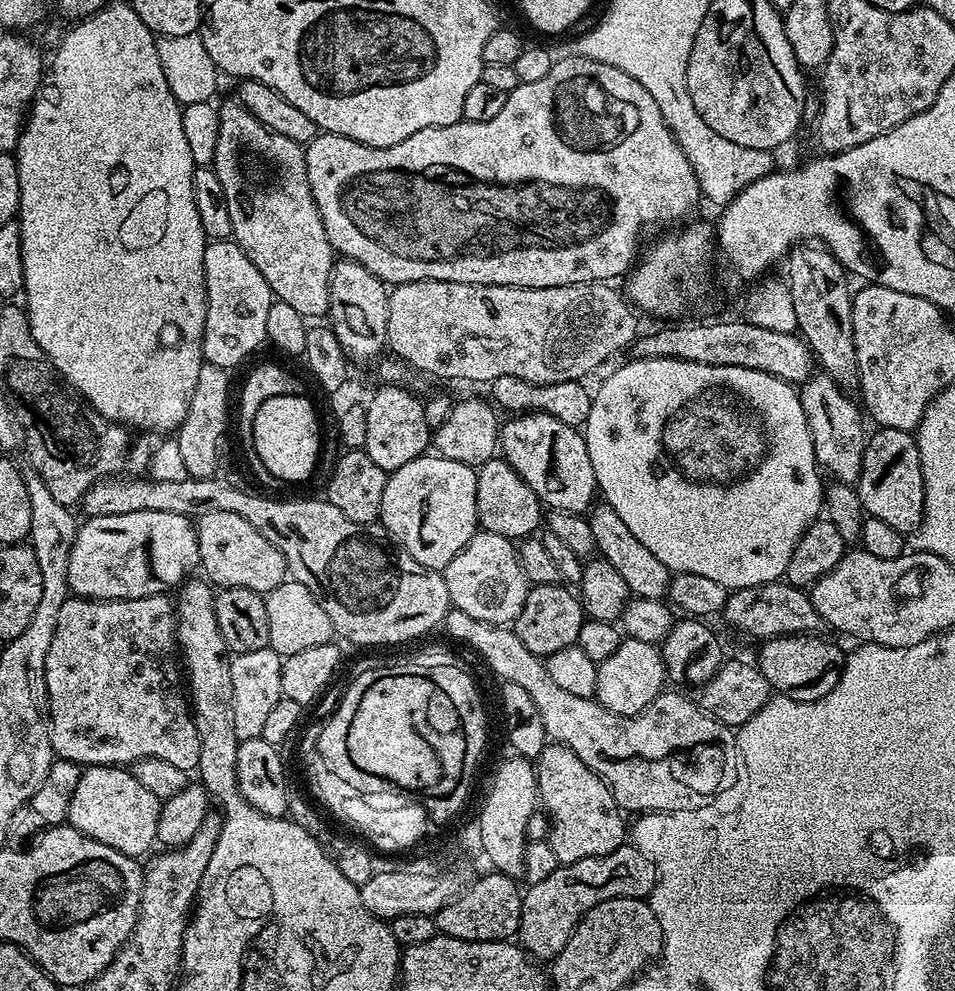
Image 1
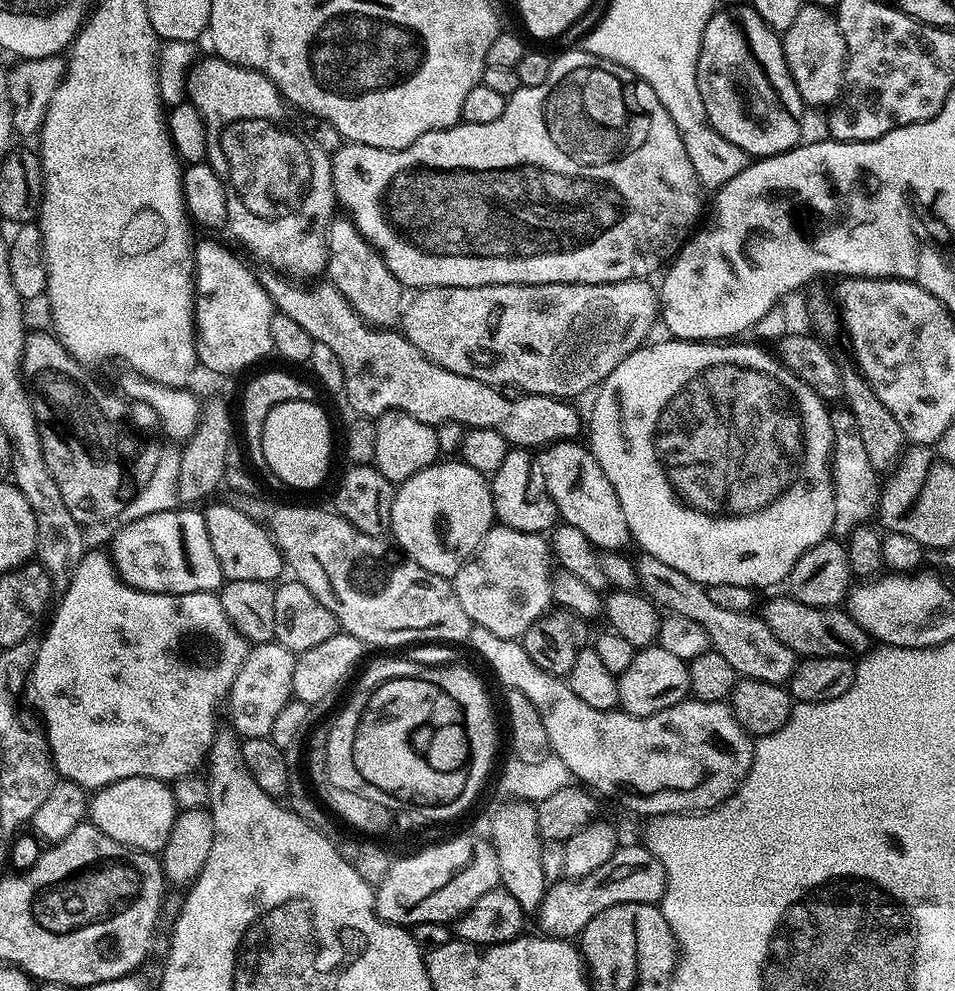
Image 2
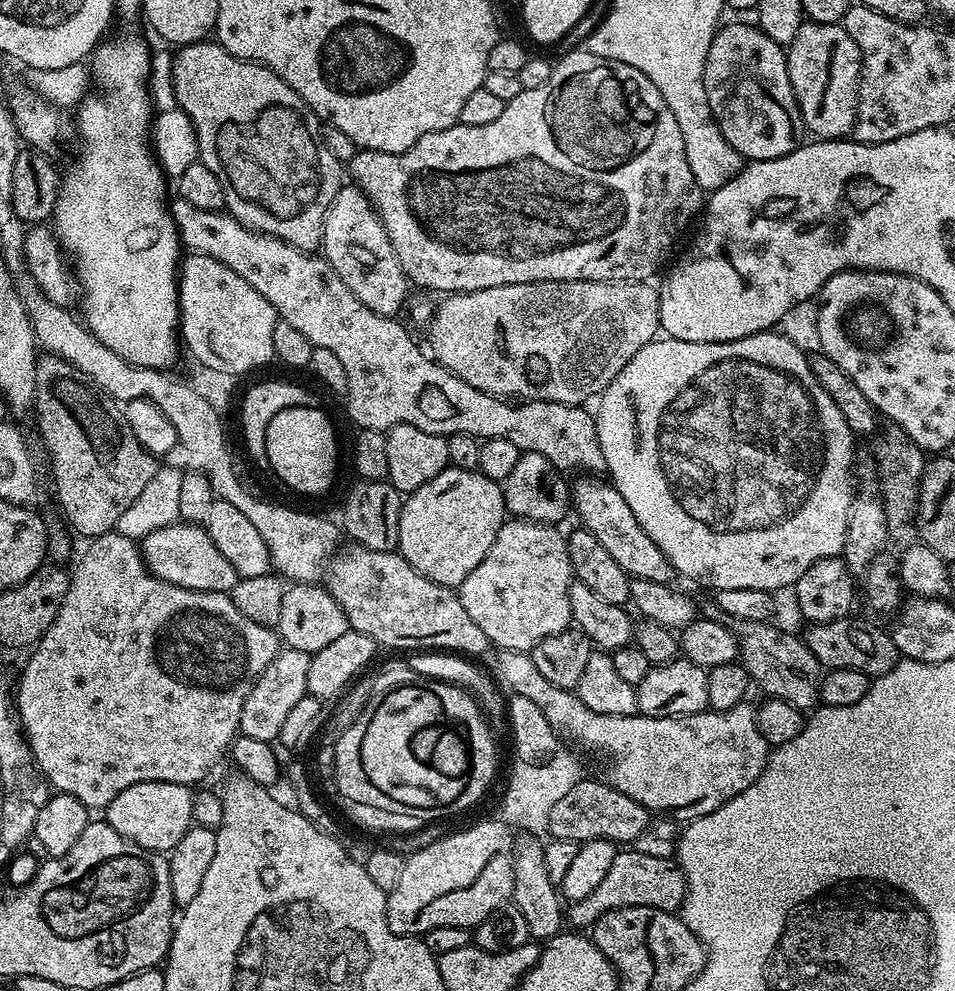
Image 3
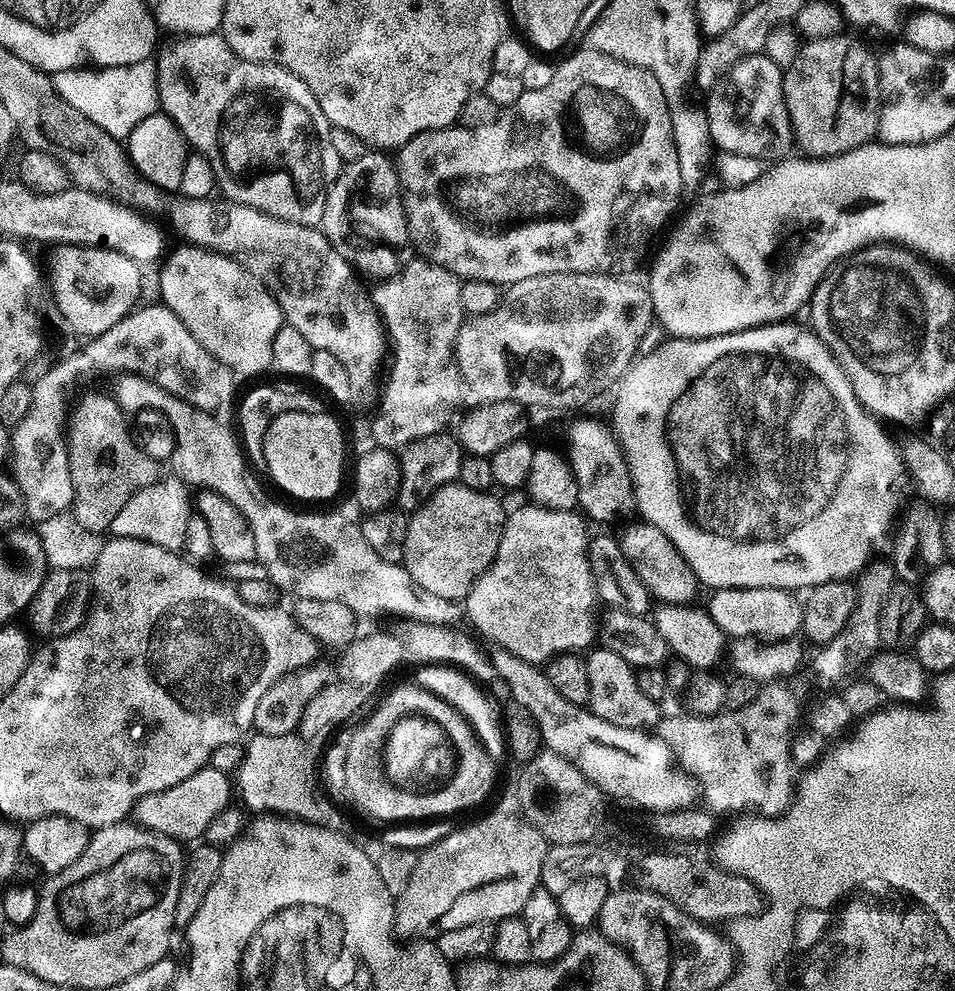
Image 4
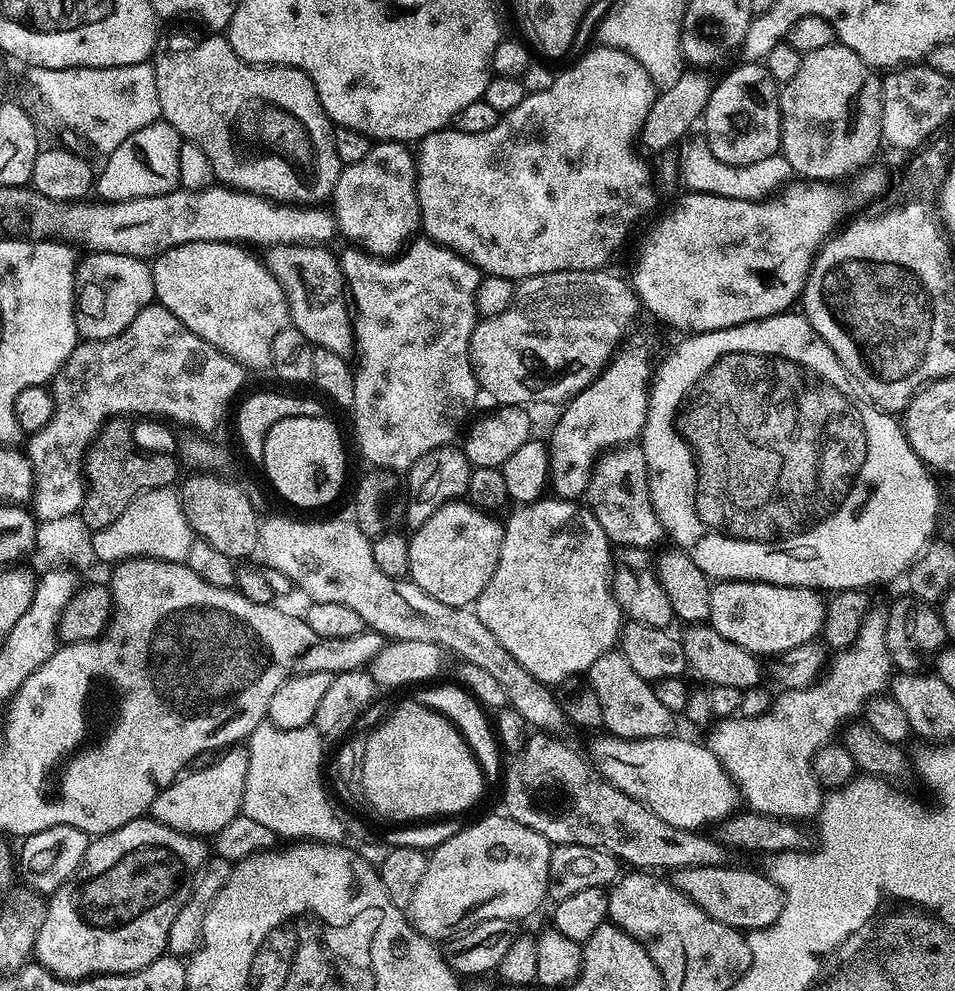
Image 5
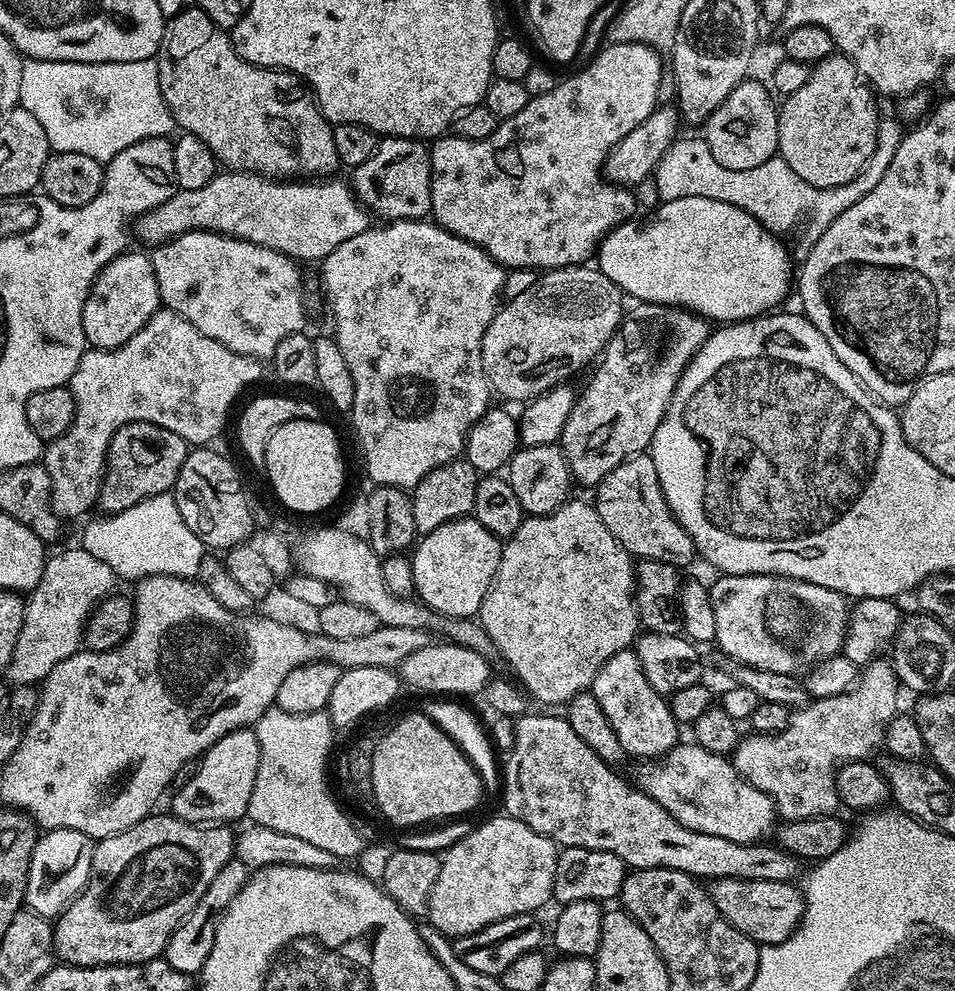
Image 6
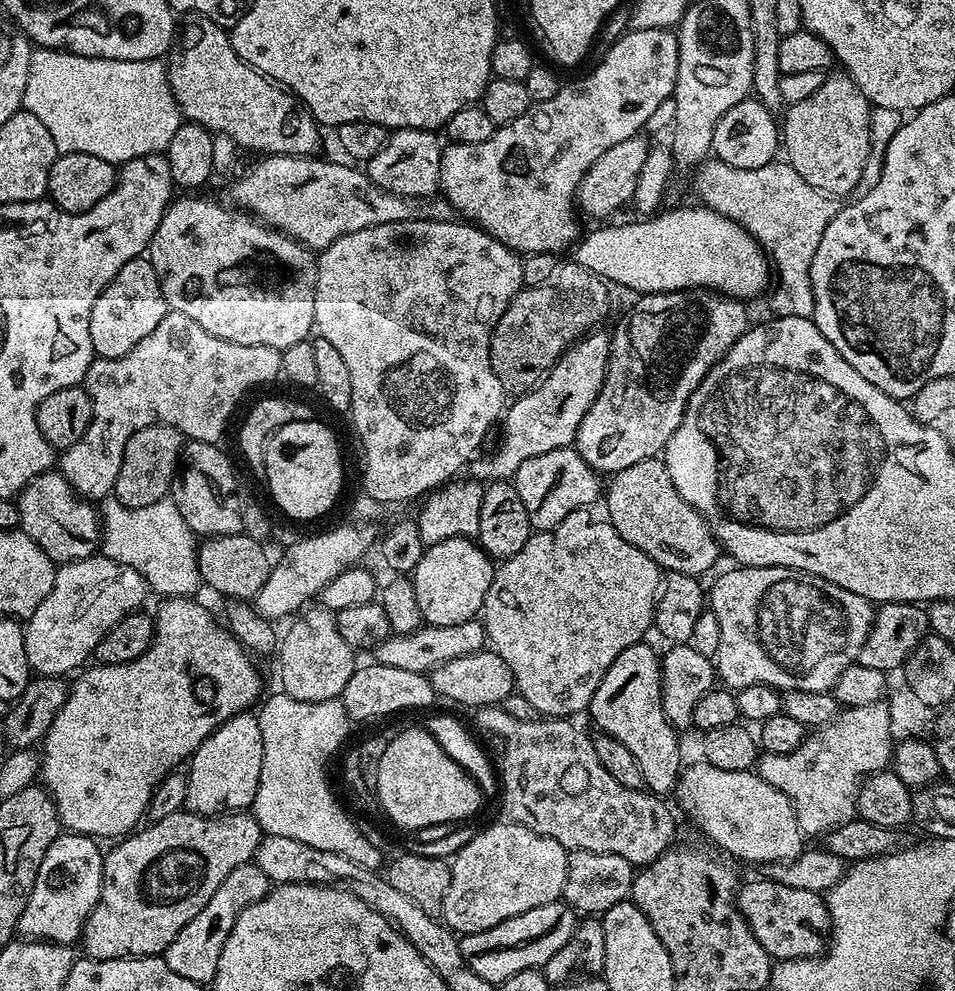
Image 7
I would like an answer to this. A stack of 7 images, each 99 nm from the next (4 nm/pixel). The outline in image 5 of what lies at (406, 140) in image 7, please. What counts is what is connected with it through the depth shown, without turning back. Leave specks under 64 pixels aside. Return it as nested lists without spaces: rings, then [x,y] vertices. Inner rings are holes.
[[[385,140],[373,143],[370,154],[353,164],[341,167],[340,177],[330,197],[330,211],[336,222],[336,231],[355,246],[377,258],[392,258],[417,235],[420,228],[420,207],[416,197],[416,162],[407,143]]]

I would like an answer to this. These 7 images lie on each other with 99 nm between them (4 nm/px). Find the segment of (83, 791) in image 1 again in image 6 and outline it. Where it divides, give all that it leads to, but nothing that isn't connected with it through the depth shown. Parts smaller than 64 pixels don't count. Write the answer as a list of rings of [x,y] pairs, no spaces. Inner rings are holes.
[[[251,727],[239,728],[218,738],[218,742],[199,757],[197,773],[171,793],[171,815],[187,824],[205,826],[224,826],[232,822],[228,820],[247,817],[254,778],[258,778],[259,761],[258,738]]]

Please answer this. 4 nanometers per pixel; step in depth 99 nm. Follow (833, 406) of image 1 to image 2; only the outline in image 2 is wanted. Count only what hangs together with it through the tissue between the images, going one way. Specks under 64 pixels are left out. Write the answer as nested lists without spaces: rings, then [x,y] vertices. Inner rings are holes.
[[[846,410],[831,417],[832,423],[832,458],[830,469],[832,471],[832,488],[834,490],[834,514],[836,521],[832,527],[837,537],[846,538],[856,527],[873,519],[876,511],[876,503],[880,501],[880,489],[878,487],[878,469],[866,458],[866,446],[862,446],[862,434],[858,434],[858,426],[854,418]]]

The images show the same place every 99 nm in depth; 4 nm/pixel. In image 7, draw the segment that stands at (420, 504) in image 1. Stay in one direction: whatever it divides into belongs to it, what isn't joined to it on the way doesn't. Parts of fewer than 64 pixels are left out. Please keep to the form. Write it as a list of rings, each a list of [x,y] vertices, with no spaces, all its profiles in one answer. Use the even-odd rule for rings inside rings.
[[[467,536],[446,538],[446,542],[427,545],[422,554],[421,561],[410,573],[414,586],[414,594],[418,594],[418,610],[423,623],[434,626],[458,626],[467,620],[477,619],[481,615],[486,602],[486,590],[490,590],[490,582],[494,578],[497,565],[475,539]]]

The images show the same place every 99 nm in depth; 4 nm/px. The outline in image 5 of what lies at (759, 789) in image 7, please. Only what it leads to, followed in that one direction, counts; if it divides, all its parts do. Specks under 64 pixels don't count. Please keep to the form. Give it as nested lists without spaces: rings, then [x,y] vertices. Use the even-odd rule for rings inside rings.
[[[679,734],[641,740],[603,735],[586,751],[592,767],[603,780],[610,781],[615,788],[622,790],[622,794],[642,802],[642,806],[658,814],[662,822],[670,822],[670,826],[675,828],[702,830],[737,811],[736,786],[716,755],[703,743],[683,740]]]

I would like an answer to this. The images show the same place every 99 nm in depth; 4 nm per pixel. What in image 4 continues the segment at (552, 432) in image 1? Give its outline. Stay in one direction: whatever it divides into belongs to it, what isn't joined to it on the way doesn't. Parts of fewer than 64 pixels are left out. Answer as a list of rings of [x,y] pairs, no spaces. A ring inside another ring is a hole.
[[[637,522],[637,524],[628,524],[624,528],[624,533],[619,533],[620,550],[626,562],[634,566],[634,574],[642,578],[642,586],[646,586],[649,597],[653,601],[661,604],[692,604],[695,601],[696,588],[698,581],[694,570],[678,554],[678,546],[658,530],[658,526]]]

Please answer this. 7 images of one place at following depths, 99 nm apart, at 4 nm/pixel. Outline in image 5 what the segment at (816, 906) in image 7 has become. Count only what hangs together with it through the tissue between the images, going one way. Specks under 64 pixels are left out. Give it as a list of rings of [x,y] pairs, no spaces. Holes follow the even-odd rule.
[[[724,864],[714,866],[689,866],[677,868],[671,873],[670,882],[690,902],[697,904],[710,918],[731,928],[751,930],[770,926],[782,914],[784,895],[763,871],[751,872],[748,868],[728,868]]]

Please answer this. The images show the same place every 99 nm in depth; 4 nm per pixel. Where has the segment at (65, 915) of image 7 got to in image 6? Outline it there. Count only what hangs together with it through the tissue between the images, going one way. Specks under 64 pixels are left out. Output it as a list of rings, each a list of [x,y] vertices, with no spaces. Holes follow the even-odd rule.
[[[49,828],[37,835],[36,845],[30,854],[28,885],[24,895],[27,911],[42,917],[59,918],[90,878],[93,847],[92,837],[78,830]]]

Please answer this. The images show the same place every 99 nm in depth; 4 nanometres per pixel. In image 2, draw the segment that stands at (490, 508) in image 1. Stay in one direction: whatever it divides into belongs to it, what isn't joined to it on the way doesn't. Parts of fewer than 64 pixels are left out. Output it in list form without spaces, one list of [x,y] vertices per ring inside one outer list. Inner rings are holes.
[[[509,447],[502,466],[491,473],[492,502],[499,523],[523,532],[547,533],[557,523],[556,507],[534,467],[534,456],[529,449]]]

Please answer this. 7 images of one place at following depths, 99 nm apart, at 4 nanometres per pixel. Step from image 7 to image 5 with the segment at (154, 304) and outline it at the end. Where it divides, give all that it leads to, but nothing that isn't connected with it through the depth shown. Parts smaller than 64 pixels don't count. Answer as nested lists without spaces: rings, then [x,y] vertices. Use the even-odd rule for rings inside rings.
[[[94,251],[85,256],[88,257],[85,260],[83,257],[76,265],[76,330],[84,340],[109,340],[122,334],[142,309],[156,300],[152,270],[149,261],[139,256]]]

